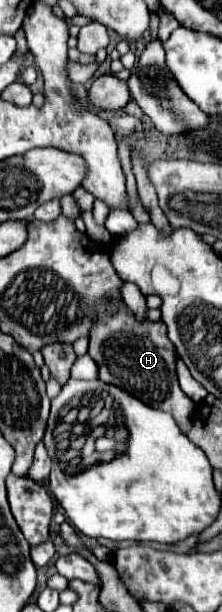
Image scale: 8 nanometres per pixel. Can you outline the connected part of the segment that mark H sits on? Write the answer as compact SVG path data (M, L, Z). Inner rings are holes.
M121 303L115 315L99 315L91 329L89 355L99 365L101 381L121 387L149 407L171 413L185 435L191 431L191 415L195 403L181 391L177 383L175 347L167 337L167 327L163 321L137 321L127 305Z

